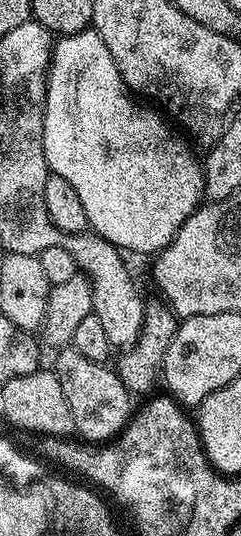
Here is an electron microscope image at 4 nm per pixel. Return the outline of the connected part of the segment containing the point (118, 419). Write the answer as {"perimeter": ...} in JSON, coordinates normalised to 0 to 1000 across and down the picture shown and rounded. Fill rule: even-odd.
{"perimeter":[[[295,646],[245,651],[228,664],[224,692],[241,713],[257,713],[274,750],[290,750],[315,806],[365,825],[444,825],[494,813],[556,767],[552,733],[506,715],[494,698],[448,679],[411,679],[324,660],[324,653]]]}

